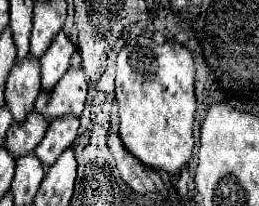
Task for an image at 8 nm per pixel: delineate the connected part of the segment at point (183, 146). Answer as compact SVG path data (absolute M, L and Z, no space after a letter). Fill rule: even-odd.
M139 36L127 42L127 46L117 56L117 78L115 78L115 96L119 104L119 136L125 148L139 158L145 166L153 170L165 170L171 176L181 174L187 168L193 152L193 120L195 120L195 62L193 54L173 42L167 40L165 44L157 44L153 38Z

